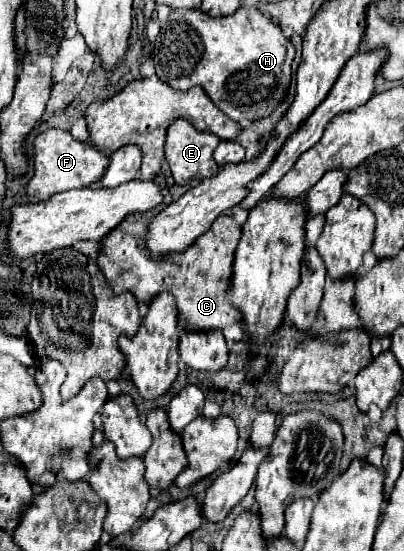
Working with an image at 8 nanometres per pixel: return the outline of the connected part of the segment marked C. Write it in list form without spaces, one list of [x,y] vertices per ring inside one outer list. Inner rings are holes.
[[[156,178],[156,182],[162,188],[164,202],[144,214],[132,214],[128,216],[120,226],[116,226],[104,240],[102,256],[98,258],[98,266],[108,276],[108,284],[112,284],[112,290],[116,294],[130,292],[140,302],[150,304],[156,294],[168,290],[178,304],[180,322],[186,322],[186,330],[192,332],[204,332],[204,330],[224,330],[232,326],[234,322],[242,320],[242,314],[238,308],[232,306],[228,300],[228,288],[232,280],[232,264],[234,264],[234,252],[242,236],[242,226],[236,224],[230,216],[220,216],[214,220],[208,232],[204,232],[192,246],[188,246],[185,253],[185,263],[178,262],[175,253],[165,254],[160,260],[154,260],[146,246],[144,246],[144,234],[148,228],[150,218],[162,210],[166,204],[170,204],[170,192],[164,184],[164,178]]]

